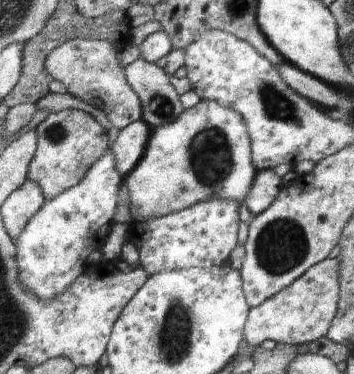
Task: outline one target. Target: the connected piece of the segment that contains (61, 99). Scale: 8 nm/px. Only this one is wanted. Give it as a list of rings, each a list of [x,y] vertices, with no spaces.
[[[49,91],[36,102],[36,111],[47,111],[48,114],[58,113],[66,109],[84,110],[94,117],[103,127],[111,129],[112,125],[104,115],[104,112],[94,108],[90,103],[74,97],[71,93],[55,93]]]

